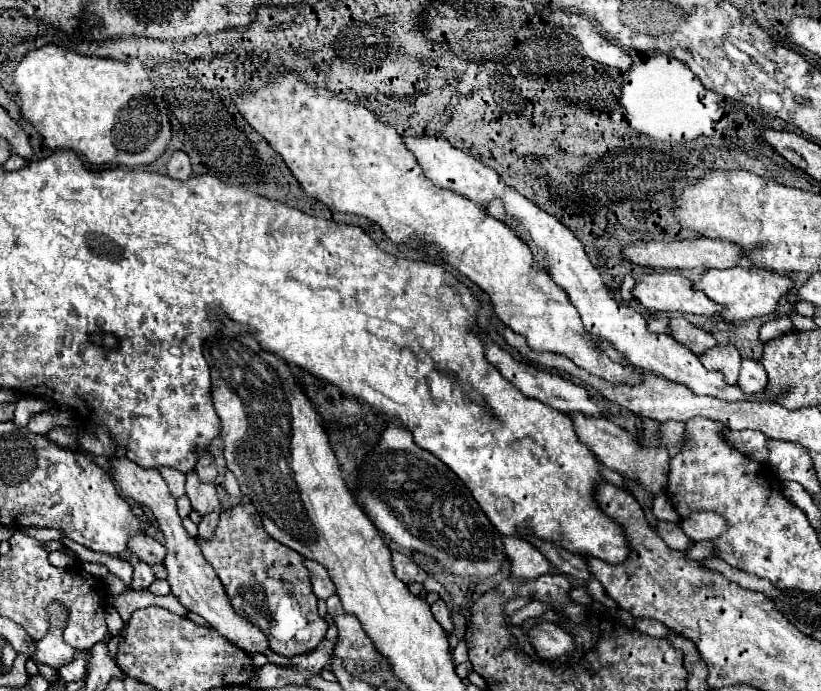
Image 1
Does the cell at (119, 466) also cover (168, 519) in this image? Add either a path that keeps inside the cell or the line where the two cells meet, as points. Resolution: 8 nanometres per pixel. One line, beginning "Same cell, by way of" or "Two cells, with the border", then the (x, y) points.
Same cell, by way of (132, 489)

